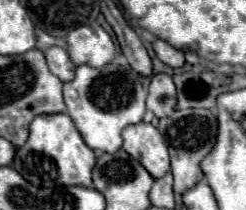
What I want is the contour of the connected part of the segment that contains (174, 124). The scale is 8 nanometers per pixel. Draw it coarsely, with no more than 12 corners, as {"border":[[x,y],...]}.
{"border":[[175,110],[159,120],[183,194],[203,180],[213,150],[213,110]]}

